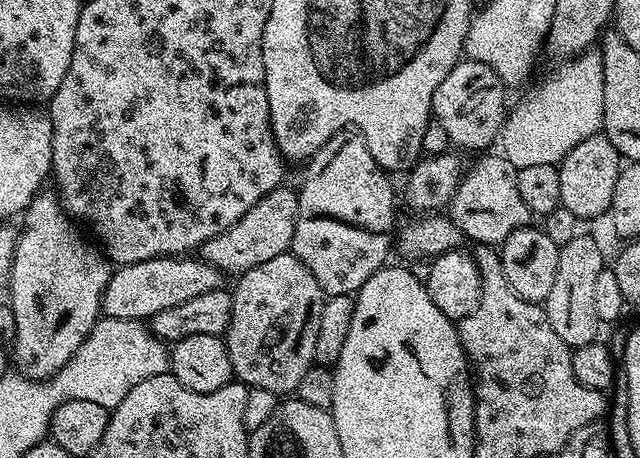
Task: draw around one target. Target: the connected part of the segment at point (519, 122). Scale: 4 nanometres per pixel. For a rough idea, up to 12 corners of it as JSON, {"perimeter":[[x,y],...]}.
{"perimeter":[[589,48],[541,80],[502,131],[517,170],[557,165],[601,133]]}

